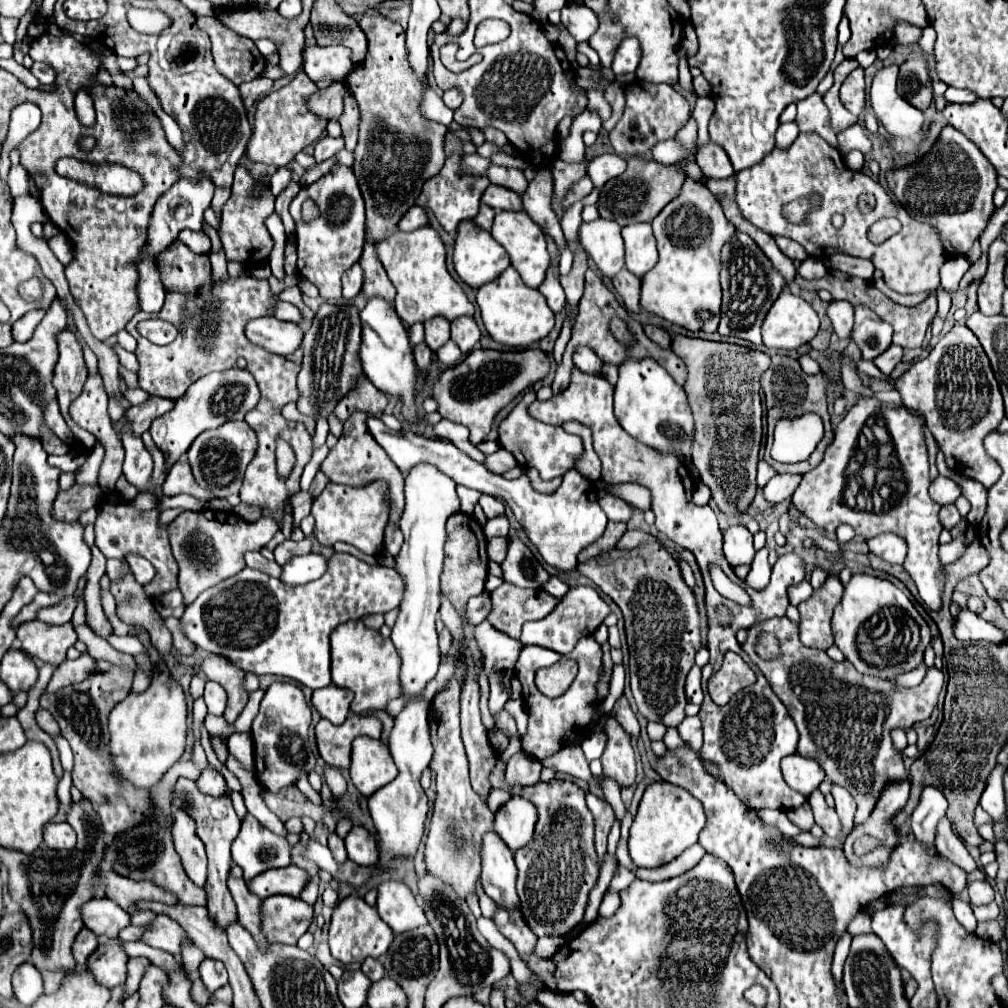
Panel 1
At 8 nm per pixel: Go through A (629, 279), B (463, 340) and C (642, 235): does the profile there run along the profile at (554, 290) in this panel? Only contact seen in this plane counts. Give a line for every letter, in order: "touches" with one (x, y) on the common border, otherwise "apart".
A: apart
B: apart
C: apart

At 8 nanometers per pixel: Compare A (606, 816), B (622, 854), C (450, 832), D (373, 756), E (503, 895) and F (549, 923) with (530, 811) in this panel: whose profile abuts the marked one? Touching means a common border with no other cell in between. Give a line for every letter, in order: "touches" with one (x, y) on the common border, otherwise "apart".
A: apart
B: apart
C: touches (493, 823)
D: apart
E: touches (503, 841)
F: touches (536, 821)

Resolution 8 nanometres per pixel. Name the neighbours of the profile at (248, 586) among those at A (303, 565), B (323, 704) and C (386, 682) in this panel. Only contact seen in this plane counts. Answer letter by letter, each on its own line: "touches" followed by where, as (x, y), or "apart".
A: touches (307, 582)
B: touches (322, 686)
C: touches (329, 646)

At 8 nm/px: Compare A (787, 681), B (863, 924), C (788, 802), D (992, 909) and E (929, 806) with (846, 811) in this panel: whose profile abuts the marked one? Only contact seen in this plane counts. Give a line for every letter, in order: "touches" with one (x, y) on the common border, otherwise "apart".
A: touches (850, 794)
B: apart
C: apart
D: apart
E: apart

